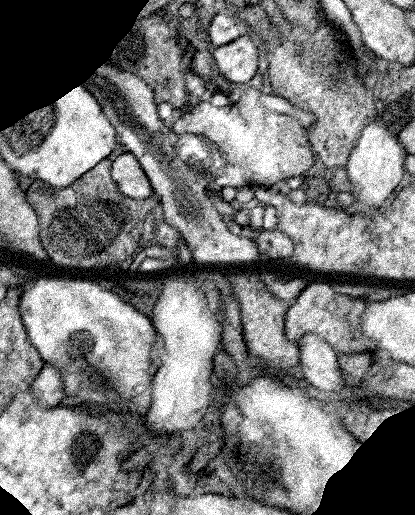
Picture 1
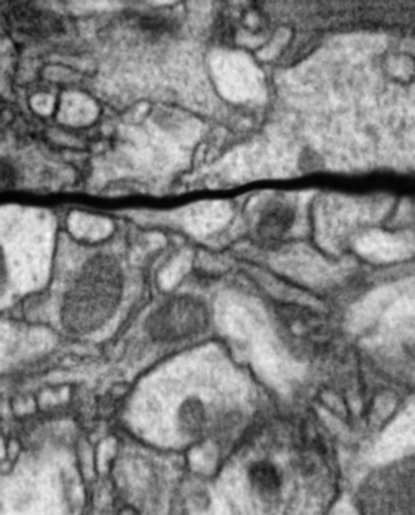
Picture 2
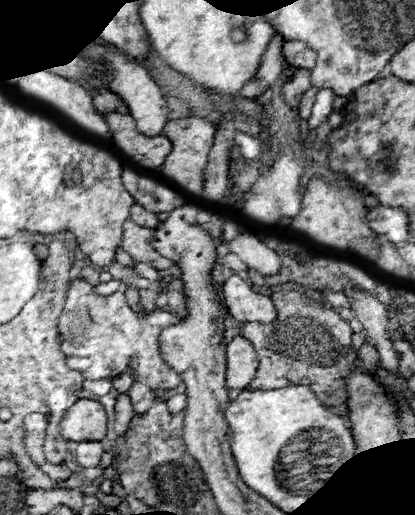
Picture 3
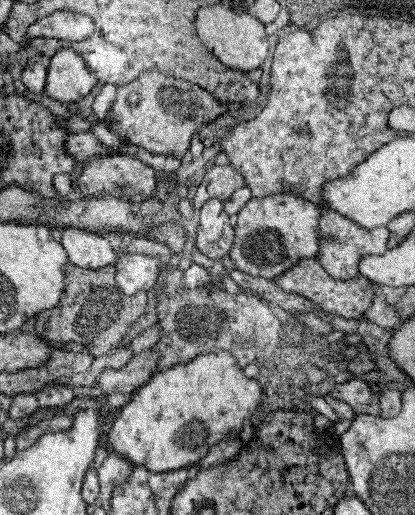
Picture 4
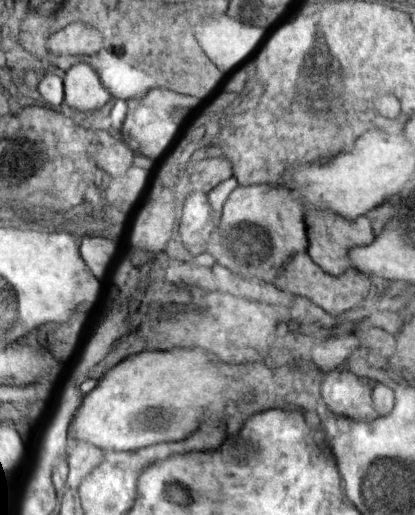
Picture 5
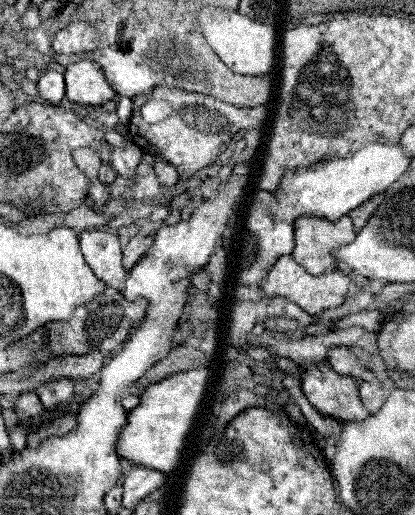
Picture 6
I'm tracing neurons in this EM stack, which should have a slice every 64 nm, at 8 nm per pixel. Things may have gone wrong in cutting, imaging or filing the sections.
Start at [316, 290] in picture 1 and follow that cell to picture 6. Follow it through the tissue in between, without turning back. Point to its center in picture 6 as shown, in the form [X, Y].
[318, 242]

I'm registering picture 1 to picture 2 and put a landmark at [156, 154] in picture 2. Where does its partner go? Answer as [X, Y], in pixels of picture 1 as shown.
[253, 150]

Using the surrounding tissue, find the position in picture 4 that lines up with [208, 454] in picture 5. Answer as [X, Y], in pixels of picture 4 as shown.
[227, 463]

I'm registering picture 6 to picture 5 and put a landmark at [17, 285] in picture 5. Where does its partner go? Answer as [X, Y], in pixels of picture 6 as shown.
[21, 283]

